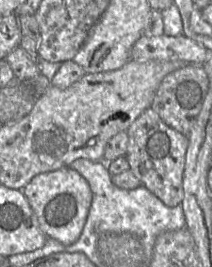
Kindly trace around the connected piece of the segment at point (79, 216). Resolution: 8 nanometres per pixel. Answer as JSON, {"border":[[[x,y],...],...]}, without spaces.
{"border":[[[64,167],[56,171],[41,173],[32,178],[22,192],[48,239],[70,245],[79,238],[92,202],[90,186],[79,172],[70,167]]]}

